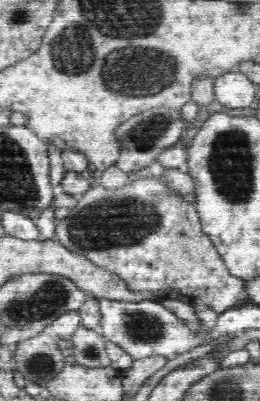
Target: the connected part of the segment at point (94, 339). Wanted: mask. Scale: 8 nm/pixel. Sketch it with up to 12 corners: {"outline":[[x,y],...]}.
{"outline":[[81,326],[73,341],[75,364],[109,367],[106,339]]}

